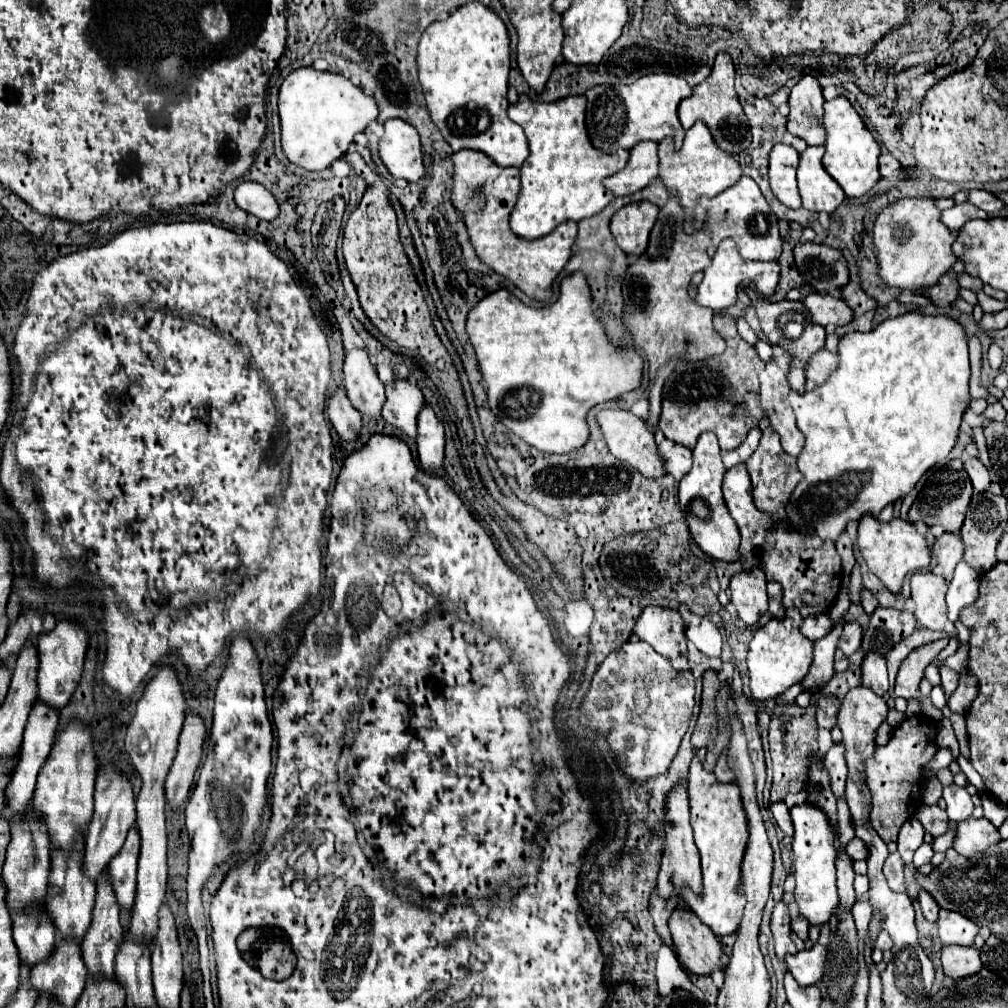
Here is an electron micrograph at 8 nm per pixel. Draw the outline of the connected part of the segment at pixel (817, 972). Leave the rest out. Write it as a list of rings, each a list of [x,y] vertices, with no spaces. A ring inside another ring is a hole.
[[[817,943],[813,945],[813,949],[805,949],[805,951],[799,951],[797,955],[785,957],[785,965],[787,965],[787,971],[801,987],[809,987],[821,979],[825,955],[827,955],[827,949]]]

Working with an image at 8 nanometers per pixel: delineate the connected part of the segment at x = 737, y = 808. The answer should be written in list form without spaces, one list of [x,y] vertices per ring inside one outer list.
[[[705,749],[697,751],[697,757],[689,767],[689,803],[691,803],[691,825],[695,833],[695,845],[701,853],[701,869],[703,869],[703,893],[693,893],[691,889],[683,889],[683,899],[691,907],[691,911],[711,927],[717,937],[733,935],[741,923],[741,913],[745,907],[745,899],[737,893],[741,881],[741,857],[745,853],[747,841],[747,819],[741,803],[741,795],[737,785],[733,783],[717,783],[713,773],[707,773],[701,765],[699,755]]]

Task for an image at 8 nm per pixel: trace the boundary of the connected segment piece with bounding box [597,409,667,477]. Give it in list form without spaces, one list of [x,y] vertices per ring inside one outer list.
[[[603,409],[597,413],[597,425],[601,427],[603,441],[609,453],[613,453],[613,457],[617,457],[619,461],[625,461],[627,465],[637,469],[643,477],[663,477],[667,473],[663,467],[663,461],[657,455],[653,431],[649,431],[639,417],[623,409]]]

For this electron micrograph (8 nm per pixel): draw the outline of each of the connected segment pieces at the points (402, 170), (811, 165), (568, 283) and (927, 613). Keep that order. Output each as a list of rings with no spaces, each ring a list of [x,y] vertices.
[[[389,119],[383,123],[383,137],[379,139],[379,157],[395,179],[409,183],[423,177],[423,153],[417,131],[403,119]]]
[[[807,147],[801,153],[797,183],[805,209],[831,215],[845,201],[845,193],[821,165],[823,151],[823,147]]]
[[[573,273],[569,277],[563,279],[561,283],[561,297],[551,305],[551,307],[543,307],[543,309],[533,309],[533,307],[527,307],[523,305],[517,297],[513,297],[509,291],[505,289],[499,289],[495,293],[489,293],[487,297],[483,297],[469,313],[467,313],[467,335],[471,339],[471,345],[477,353],[477,363],[479,363],[479,369],[483,373],[483,379],[487,383],[487,397],[489,397],[489,409],[499,417],[499,421],[511,431],[515,433],[517,437],[521,437],[525,443],[529,443],[531,447],[543,451],[543,453],[571,453],[579,447],[583,447],[589,439],[589,429],[587,429],[587,423],[585,423],[585,415],[587,411],[597,405],[597,403],[605,403],[605,401],[611,401],[615,397],[619,397],[621,393],[625,391],[631,391],[631,389],[637,389],[639,387],[639,381],[641,381],[641,357],[639,353],[635,351],[629,351],[629,349],[615,349],[609,339],[605,337],[605,331],[603,331],[603,325],[599,323],[599,319],[595,317],[593,309],[591,309],[591,293],[589,293],[589,287],[587,287],[587,281],[583,277],[583,273]]]
[[[915,573],[911,577],[911,599],[915,603],[917,625],[931,631],[945,631],[947,635],[957,635],[955,625],[947,619],[945,605],[947,583],[943,577],[933,573]]]

